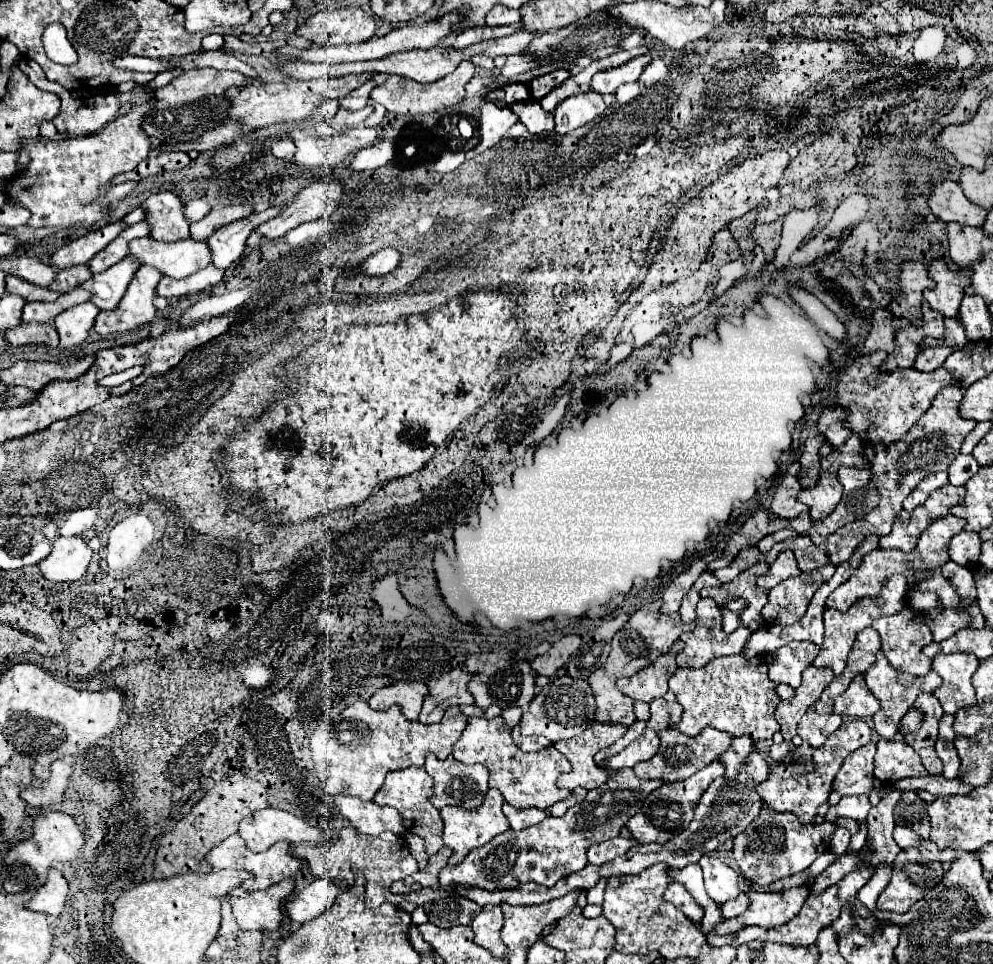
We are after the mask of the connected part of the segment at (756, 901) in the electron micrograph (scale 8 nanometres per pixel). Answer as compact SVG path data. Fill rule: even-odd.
M798 886L784 892L748 892L750 906L744 914L724 920L724 924L716 926L716 932L730 934L744 926L760 926L760 928L778 928L780 924L792 920L804 900L808 898L808 888Z

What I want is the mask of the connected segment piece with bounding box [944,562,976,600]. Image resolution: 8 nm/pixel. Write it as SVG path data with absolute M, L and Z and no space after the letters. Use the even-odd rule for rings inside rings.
M948 562L944 566L944 576L948 576L956 586L958 586L958 592L964 596L964 598L974 598L976 596L976 588L974 588L974 580L972 580L972 572L970 568L966 566L958 566L954 562Z

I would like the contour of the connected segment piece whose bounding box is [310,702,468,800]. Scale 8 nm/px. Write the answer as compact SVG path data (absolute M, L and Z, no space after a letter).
M354 702L334 720L320 724L310 736L314 770L320 778L322 790L330 796L344 792L358 796L360 800L372 800L388 772L404 770L408 766L422 768L424 758L430 752L434 752L440 760L446 760L446 756L452 752L452 744L460 738L466 724L468 718L458 706L448 708L442 722L426 726L418 720L406 720L398 706L378 712L366 702Z

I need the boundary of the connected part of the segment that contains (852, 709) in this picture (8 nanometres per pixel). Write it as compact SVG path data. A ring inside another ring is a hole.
M858 674L850 682L848 690L842 696L838 696L834 702L834 712L840 716L866 718L866 716L872 716L876 710L880 710L878 698L866 686L862 674Z

